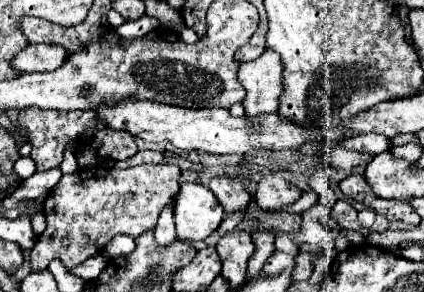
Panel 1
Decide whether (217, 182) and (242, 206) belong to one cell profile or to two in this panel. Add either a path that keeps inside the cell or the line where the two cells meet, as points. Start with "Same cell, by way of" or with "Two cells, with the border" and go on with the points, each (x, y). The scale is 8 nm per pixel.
Same cell, by way of (229, 202)

